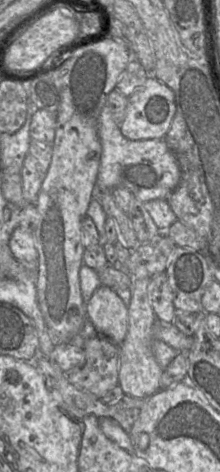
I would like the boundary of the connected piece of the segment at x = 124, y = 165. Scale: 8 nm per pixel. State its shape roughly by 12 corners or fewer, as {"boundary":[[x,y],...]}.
{"boundary":[[98,119],[98,190],[167,200],[180,167],[165,140],[129,140]]}

